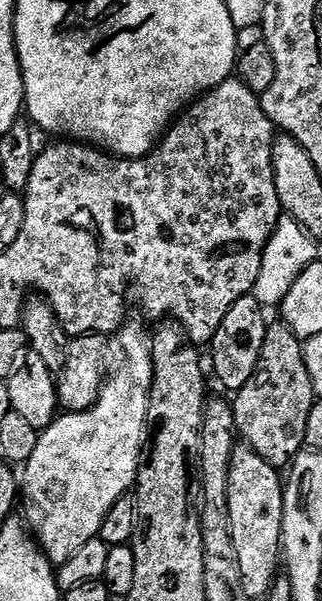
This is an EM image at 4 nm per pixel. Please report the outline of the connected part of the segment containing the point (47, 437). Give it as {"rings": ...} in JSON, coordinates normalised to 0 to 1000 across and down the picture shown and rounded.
{"rings":[[[391,542],[370,557],[370,562],[376,562],[376,584],[388,589],[388,599],[342,624],[335,619],[332,629],[317,636],[314,651],[301,656],[301,666],[289,669],[289,676],[273,677],[267,684],[202,687],[168,697],[161,707],[143,710],[137,717],[118,722],[109,754],[96,754],[96,760],[71,772],[71,795],[59,804],[59,830],[68,839],[78,835],[71,862],[90,882],[99,884],[106,897],[124,907],[127,915],[140,918],[155,937],[168,940],[220,933],[227,922],[264,907],[270,900],[311,892],[320,860],[332,860],[332,847],[345,847],[345,840],[357,840],[357,834],[370,834],[370,827],[404,822],[407,812],[425,800],[425,779],[438,775],[438,754],[457,722],[450,709],[457,707],[457,687],[463,686],[463,656],[475,639],[475,592],[453,559],[447,564],[419,546],[398,544]]]}

